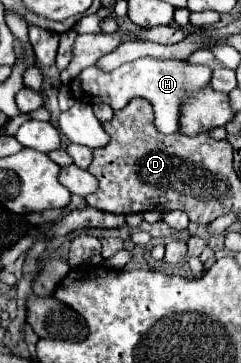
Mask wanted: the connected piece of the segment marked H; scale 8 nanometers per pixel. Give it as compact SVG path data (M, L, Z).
M143 56L133 62L125 62L119 68L111 72L101 72L97 66L85 68L77 80L71 82L71 92L81 102L107 102L113 110L125 108L133 98L141 96L153 104L155 112L155 126L161 134L173 134L181 128L181 106L187 98L195 96L199 90L203 90L211 80L211 66L207 64L191 64L187 60L175 60L175 58L153 58Z

